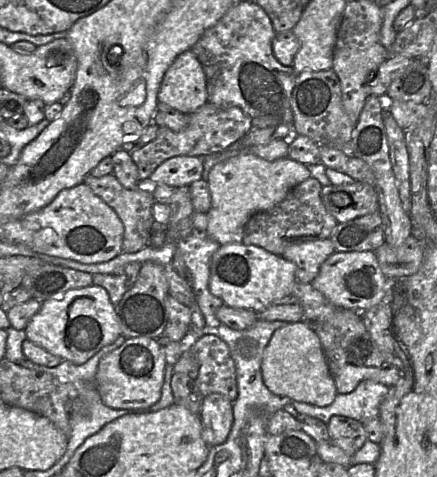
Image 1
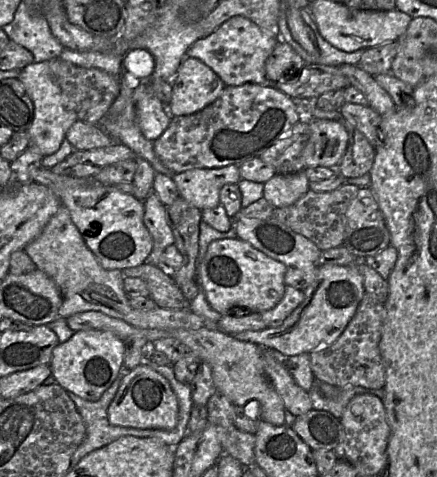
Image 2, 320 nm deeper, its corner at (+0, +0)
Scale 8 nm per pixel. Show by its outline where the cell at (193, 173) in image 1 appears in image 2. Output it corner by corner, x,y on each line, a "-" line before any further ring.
238,165
219,168
196,168
175,173
172,177
179,194
200,210
220,204
220,189
225,184
238,184
241,180

